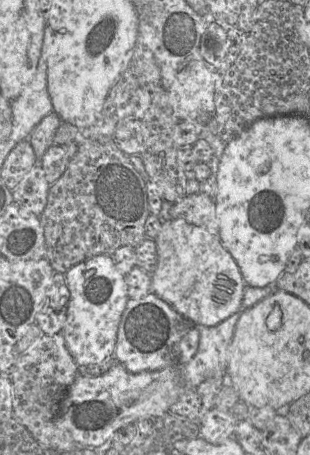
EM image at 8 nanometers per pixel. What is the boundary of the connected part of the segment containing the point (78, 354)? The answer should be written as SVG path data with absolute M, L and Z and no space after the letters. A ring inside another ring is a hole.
M97 255L88 258L65 273L66 284L70 293L66 322L62 331L65 344L79 369L99 365L114 357L117 332L122 314L129 299L125 277L116 269L110 255Z

